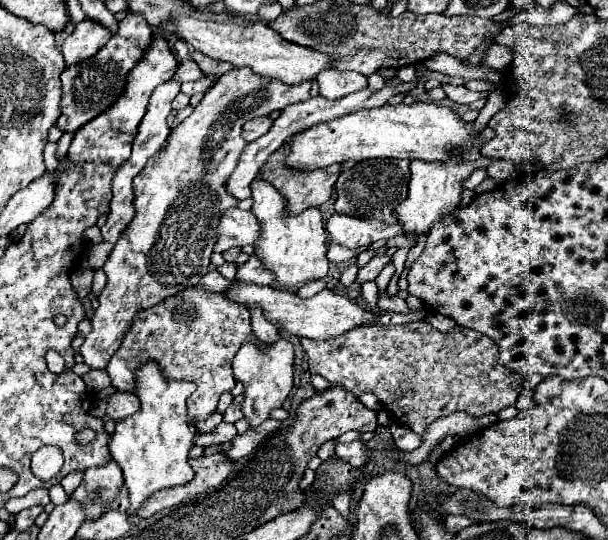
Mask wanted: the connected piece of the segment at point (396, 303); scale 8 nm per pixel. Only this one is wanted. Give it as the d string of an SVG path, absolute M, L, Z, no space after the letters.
M378 293L378 309L384 311L394 311L394 313L406 313L408 305L404 299L398 295L388 295L388 293Z

